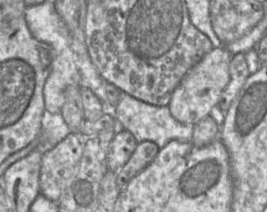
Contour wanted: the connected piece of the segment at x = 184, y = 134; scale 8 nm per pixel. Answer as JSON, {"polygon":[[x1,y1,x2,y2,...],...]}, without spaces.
{"polygon":[[121,91,114,114,118,127,129,131,137,143,152,141,161,149,170,140,192,140,195,124,177,121,168,106,151,105]]}

